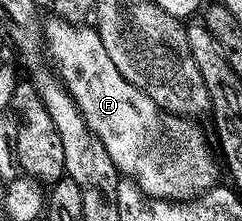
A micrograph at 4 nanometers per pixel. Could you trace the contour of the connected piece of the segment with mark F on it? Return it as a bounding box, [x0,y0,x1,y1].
[44,16,219,204]

